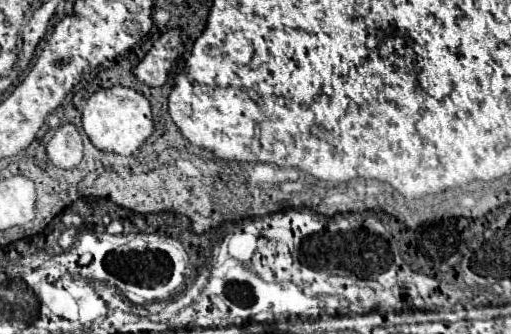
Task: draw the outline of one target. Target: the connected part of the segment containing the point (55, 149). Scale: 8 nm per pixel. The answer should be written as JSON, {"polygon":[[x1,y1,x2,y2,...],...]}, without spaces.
{"polygon":[[65,123,57,129,57,133,47,143,47,157,63,169,79,165,83,159,83,141,79,129,73,123]]}

